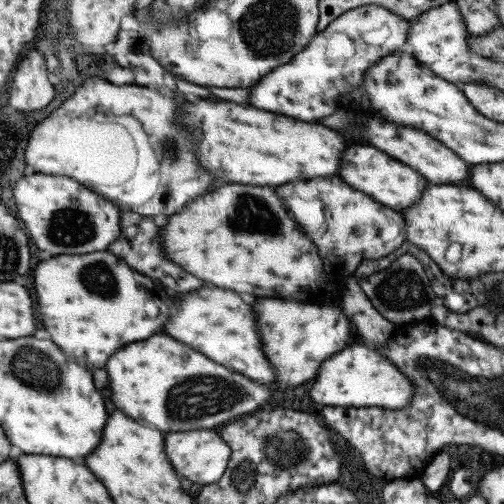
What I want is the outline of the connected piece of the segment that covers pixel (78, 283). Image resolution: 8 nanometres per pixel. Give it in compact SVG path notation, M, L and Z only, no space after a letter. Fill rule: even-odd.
M106 250L81 255L55 255L35 266L33 298L37 304L39 320L41 320L45 332L49 334L49 340L58 350L77 364L101 368L105 364L105 360L117 348L121 348L129 342L135 342L135 340L145 340L151 334L159 332L163 328L163 318L167 318L167 314L171 314L171 310L173 310L171 302L167 302L167 296L165 296L165 300L161 298L161 304L159 304L161 314L157 314L157 308L155 308L157 284L151 282L145 290L145 286L141 286L141 282L145 282L145 278L141 278L141 274L133 274L133 270L129 270L129 266L125 266L125 262L121 262L121 258L117 258ZM145 300L155 302L151 310L141 310L145 306Z

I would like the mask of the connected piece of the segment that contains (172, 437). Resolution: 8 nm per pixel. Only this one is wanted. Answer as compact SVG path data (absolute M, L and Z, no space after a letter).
M217 429L187 430L187 432L167 434L163 444L165 444L165 454L167 454L169 464L175 468L177 474L187 478L189 482L202 485L217 482L219 477L225 473L225 469L227 469L230 448L220 438Z

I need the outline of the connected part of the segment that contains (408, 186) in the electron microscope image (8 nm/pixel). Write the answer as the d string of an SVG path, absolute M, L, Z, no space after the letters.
M361 144L347 146L341 152L338 177L355 190L370 196L375 202L397 212L413 206L419 200L425 184L429 183L416 170L389 158L381 150L375 150L371 146L361 146Z

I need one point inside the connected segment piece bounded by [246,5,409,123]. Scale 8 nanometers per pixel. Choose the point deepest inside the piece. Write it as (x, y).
(307, 87)

